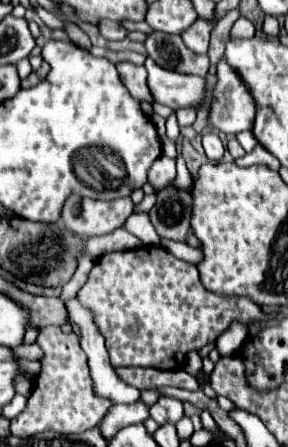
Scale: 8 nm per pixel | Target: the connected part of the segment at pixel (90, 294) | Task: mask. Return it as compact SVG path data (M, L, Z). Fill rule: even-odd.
M141 246L141 248L133 248L133 250L121 250L121 252L109 252L109 254L103 254L97 258L95 266L91 268L89 272L89 280L87 284L79 290L79 300L83 306L91 308L95 312L95 322L97 326L101 328L101 334L105 336L107 340L107 350L109 350L109 356L111 356L111 364L113 366L147 366L147 368L157 368L157 370L177 370L177 368L183 368L185 366L185 360L187 360L187 352L191 350L199 350L203 348L207 342L213 342L221 336L221 332L225 332L229 328L229 324L233 320L239 320L243 324L251 324L251 322L261 322L261 320L267 320L267 316L263 316L261 308L257 304L253 304L253 300L249 300L247 296L221 296L221 294L213 294L209 292L201 280L199 280L199 270L179 258L175 258L171 252L167 252L165 248L161 246Z

